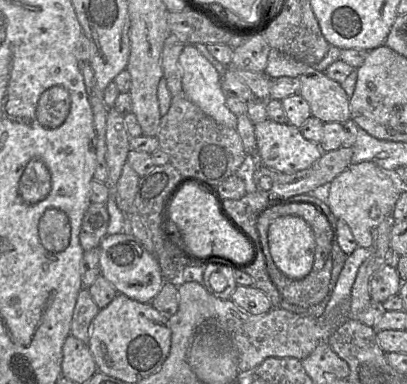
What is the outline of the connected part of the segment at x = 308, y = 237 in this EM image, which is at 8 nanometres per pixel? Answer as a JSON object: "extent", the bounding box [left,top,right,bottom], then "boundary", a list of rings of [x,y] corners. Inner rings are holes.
{"extent":[268,215,315,279],"boundary":[[[287,215],[269,226],[268,245],[275,265],[292,279],[310,274],[315,256],[315,238],[310,225],[301,217]]]}

